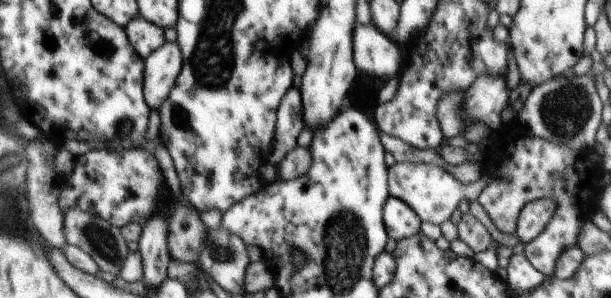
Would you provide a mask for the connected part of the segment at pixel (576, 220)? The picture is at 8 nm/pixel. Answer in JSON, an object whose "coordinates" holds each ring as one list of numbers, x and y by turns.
{"coordinates":[[515,118,502,122,499,129,491,130,489,139,489,146,481,152,477,169,479,174,487,175,489,172,490,182,477,200,497,230,511,235,516,234,518,217,529,202,542,197,551,197,556,201,558,206,555,215,544,233,531,240,523,253,541,275,545,278,553,277,556,261,562,251,577,245,581,226,581,210,577,206,577,198,581,198,579,184,583,182,575,172,577,151,534,136]]}

